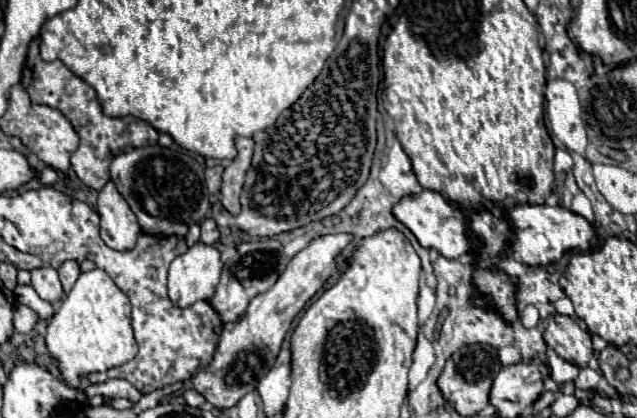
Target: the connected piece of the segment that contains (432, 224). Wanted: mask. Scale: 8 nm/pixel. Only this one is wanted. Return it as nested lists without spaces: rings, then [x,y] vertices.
[[[423,189],[421,193],[403,197],[395,207],[393,207],[393,215],[397,217],[397,221],[401,221],[421,243],[421,247],[425,249],[437,249],[443,257],[447,259],[457,259],[459,255],[469,253],[471,249],[471,241],[465,235],[465,223],[467,223],[467,211],[461,211],[457,205],[449,203],[443,195]]]

